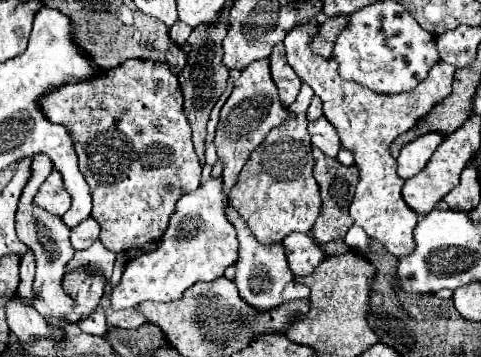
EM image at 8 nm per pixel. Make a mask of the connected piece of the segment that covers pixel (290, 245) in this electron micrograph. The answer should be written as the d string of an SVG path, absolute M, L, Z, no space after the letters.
M291 234L283 240L289 268L295 272L295 276L311 274L325 258L325 252L321 246L309 236L309 234Z

